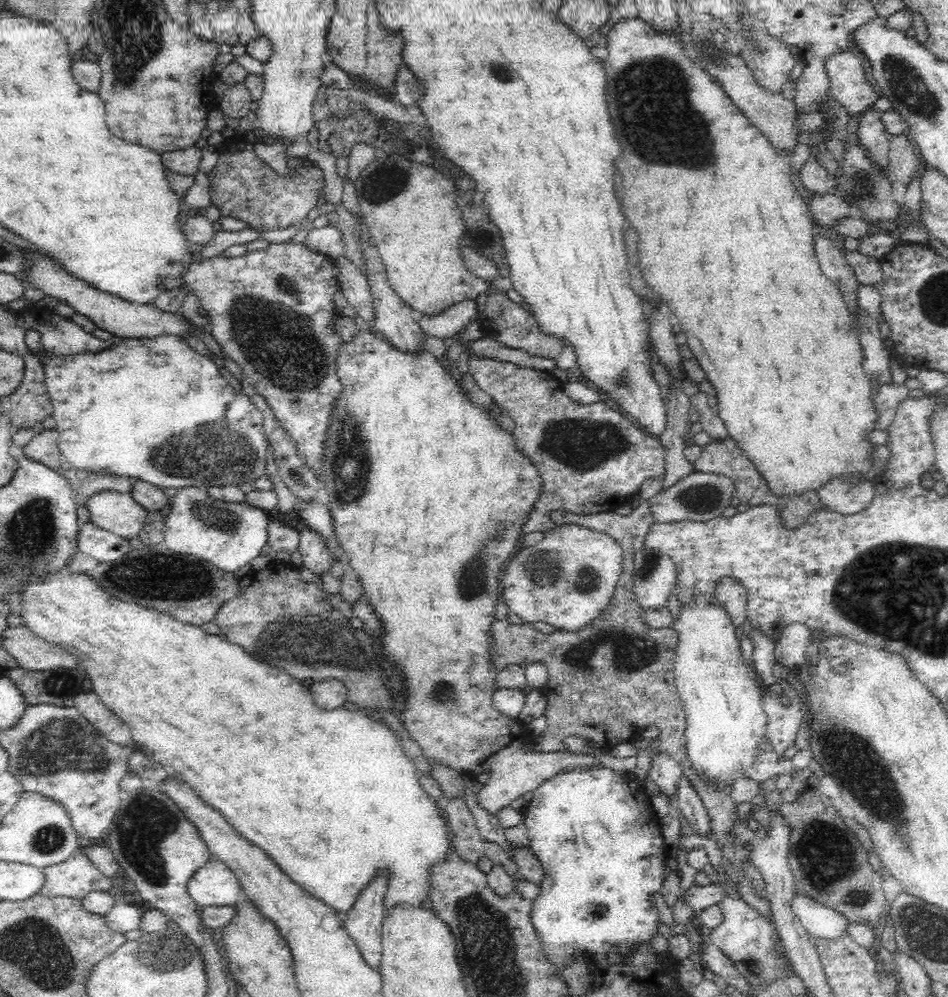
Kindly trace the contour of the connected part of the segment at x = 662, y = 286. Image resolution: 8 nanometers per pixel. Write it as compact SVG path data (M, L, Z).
M635 16L634 20L619 19L608 33L604 44L607 47L607 57L602 61L608 78L608 110L622 146L622 156L615 162L615 168L624 176L621 211L640 236L638 250L641 274L652 292L661 297L678 318L682 332L688 338L691 352L694 352L708 382L716 391L717 414L726 427L728 437L754 463L758 473L766 479L770 493L778 497L801 495L806 491L818 492L834 478L847 480L850 488L858 487L872 466L871 454L876 444L869 441L868 435L876 430L878 410L873 399L872 384L863 371L863 350L857 328L840 289L820 269L813 249L817 230L808 211L809 206L790 181L791 167L777 154L763 132L752 128L748 117L730 100L716 78L708 71L700 70L690 58L686 58L677 30L657 32L645 20L640 20L639 16Z

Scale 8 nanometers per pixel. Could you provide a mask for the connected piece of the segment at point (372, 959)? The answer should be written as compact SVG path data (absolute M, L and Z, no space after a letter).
M388 871L379 874L368 883L348 911L343 928L355 940L364 962L379 970L382 956L382 923L386 915L385 895L389 886Z

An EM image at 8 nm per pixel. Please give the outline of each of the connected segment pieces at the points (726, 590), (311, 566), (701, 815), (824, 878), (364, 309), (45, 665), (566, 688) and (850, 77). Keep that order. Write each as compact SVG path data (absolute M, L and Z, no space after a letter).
M724 577L715 590L721 608L727 612L735 628L743 629L747 620L746 589L738 580Z
M298 517L298 524L295 528L300 535L298 550L302 555L303 565L317 575L324 570L330 570L332 556L327 540L319 532L312 530L302 518Z
M686 776L679 779L677 784L678 808L686 819L688 827L704 837L712 837L710 817L703 800Z
M817 788L798 792L796 801L781 803L781 810L786 815L786 825L790 829L789 865L795 882L795 894L809 896L814 902L837 910L851 925L864 925L873 930L888 904L880 884L883 876L868 863L864 845L858 840L857 834L846 826L828 796Z
M346 257L334 258L336 262L337 281L342 294L360 318L373 323L375 320L373 298L370 298L370 285L366 282L366 276Z
M18 626L17 628L8 628L3 635L3 649L9 652L22 669L30 671L49 670L60 666L60 668L76 668L79 662L74 655L66 653L57 645L51 645L42 638L35 636L26 626Z
M646 478L640 484L641 499L639 506L628 515L620 515L614 512L596 514L574 514L568 510L555 510L552 512L552 521L557 524L579 524L590 530L604 532L617 540L623 548L623 571L618 581L610 606L604 611L598 620L590 626L578 631L558 631L553 634L542 634L534 628L532 623L509 624L507 618L496 620L491 627L492 650L491 665L496 671L504 671L507 666L520 665L522 669L532 664L544 664L548 666L549 682L548 690L544 692L547 705L544 716L547 718L547 728L537 741L532 743L531 749L536 752L569 752L565 745L568 736L576 736L584 739L592 745L593 749L608 752L619 744L630 743L634 738L640 738L642 732L649 725L655 725L660 729L662 738L652 744L652 754L656 752L668 752L668 757L676 758L683 752L683 732L686 726L684 709L681 698L678 696L675 686L675 648L678 647L678 634L673 628L654 630L642 621L642 608L634 600L632 573L634 572L634 557L643 549L646 533L655 520L650 512L649 498L657 495L661 490L662 479Z
M851 50L836 52L825 61L826 75L830 78L830 90L849 116L858 118L878 95L873 94L864 79L861 58Z

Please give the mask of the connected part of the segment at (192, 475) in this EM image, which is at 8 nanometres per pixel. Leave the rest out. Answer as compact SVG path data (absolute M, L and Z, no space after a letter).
M28 331L25 336L26 346L34 353L44 369L44 386L53 407L51 417L55 420L55 431L58 433L58 446L66 460L76 469L92 470L96 474L118 474L135 481L143 480L151 485L165 488L186 488L208 486L237 485L240 482L253 483L256 478L264 476L266 464L266 437L262 429L262 414L256 410L248 396L236 391L228 385L220 375L219 369L208 357L195 352L188 342L172 335L159 335L156 338L116 339L112 348L100 352L84 352L78 354L47 354L41 343L38 331Z

